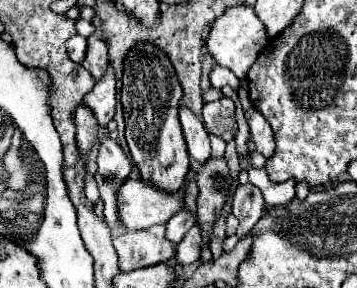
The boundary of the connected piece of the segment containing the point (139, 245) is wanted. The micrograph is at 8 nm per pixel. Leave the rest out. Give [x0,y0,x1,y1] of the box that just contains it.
[112,225,176,271]

